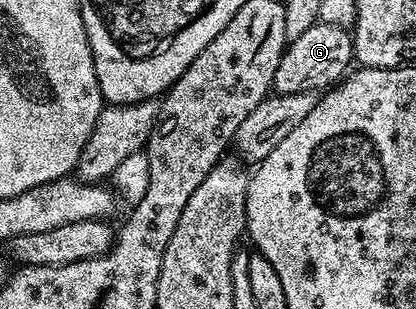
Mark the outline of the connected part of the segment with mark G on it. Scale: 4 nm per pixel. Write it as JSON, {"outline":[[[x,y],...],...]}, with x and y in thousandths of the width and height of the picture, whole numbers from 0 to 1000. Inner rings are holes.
{"outline":[[[762,68],[724,120],[692,136],[666,210],[656,282],[671,307],[764,298],[767,282],[786,288],[817,265],[837,239],[841,204],[849,204],[846,117],[817,87]]]}

